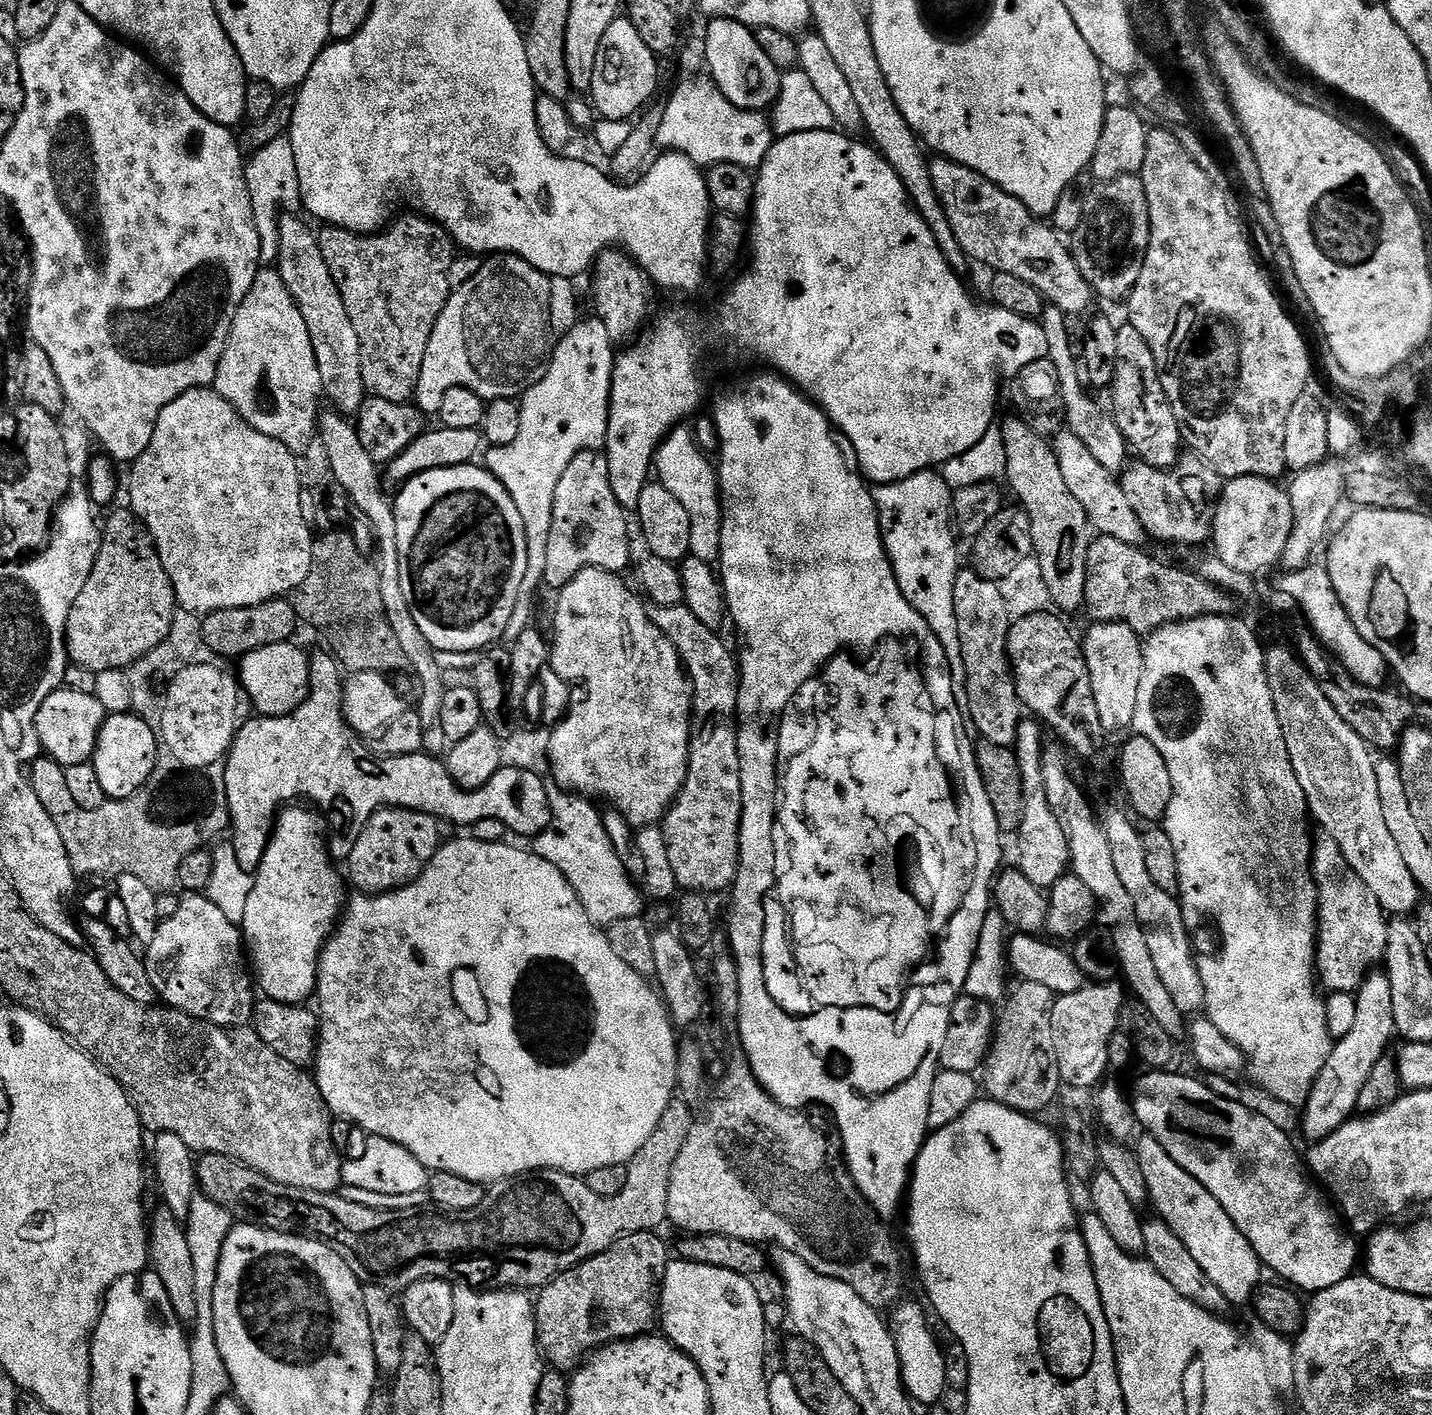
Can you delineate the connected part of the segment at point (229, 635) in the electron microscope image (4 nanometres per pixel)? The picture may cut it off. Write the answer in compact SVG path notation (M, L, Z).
M277 598L262 602L258 606L207 613L202 620L201 632L204 643L218 658L239 658L259 648L289 643L296 632L296 624L298 625L298 617L295 608L287 599Z

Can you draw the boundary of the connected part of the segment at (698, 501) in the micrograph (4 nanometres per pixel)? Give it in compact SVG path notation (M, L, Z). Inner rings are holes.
M677 426L664 437L661 445L656 450L654 457L654 472L659 483L664 485L678 502L686 509L689 516L704 519L704 524L708 528L715 529L718 524L717 517L721 515L722 505L718 499L718 472L707 460L709 458L696 443L695 435L688 432L684 426Z

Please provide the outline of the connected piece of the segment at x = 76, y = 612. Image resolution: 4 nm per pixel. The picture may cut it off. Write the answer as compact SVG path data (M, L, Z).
M127 507L124 508L118 509L116 516L109 518L104 536L102 532L99 537L96 559L92 561L86 586L82 586L82 594L78 594L68 619L66 643L69 661L75 667L77 664L78 667L85 668L89 674L106 670L128 670L143 656L149 655L170 634L171 623L178 609L172 583L158 558L148 529L135 515L130 514Z

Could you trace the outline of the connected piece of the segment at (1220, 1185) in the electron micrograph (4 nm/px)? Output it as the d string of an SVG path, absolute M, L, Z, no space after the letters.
M1149 1071L1149 1076L1142 1077L1132 1094L1130 1092L1136 1123L1163 1146L1175 1164L1186 1170L1190 1178L1197 1180L1218 1201L1222 1210L1226 1210L1236 1229L1250 1242L1261 1265L1267 1271L1269 1268L1277 1272L1281 1276L1277 1277L1293 1289L1307 1294L1338 1286L1338 1282L1353 1275L1356 1252L1344 1241L1339 1226L1332 1221L1333 1209L1324 1205L1321 1189L1310 1179L1301 1157L1300 1160L1296 1157L1287 1138L1270 1121L1255 1116L1246 1105L1219 1100L1202 1081L1172 1071Z

